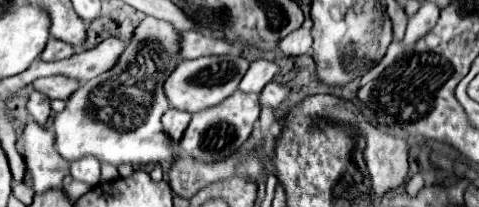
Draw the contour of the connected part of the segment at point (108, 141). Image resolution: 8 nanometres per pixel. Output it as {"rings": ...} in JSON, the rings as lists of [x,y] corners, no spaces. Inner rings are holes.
{"rings":[[[146,16],[118,64],[94,80],[80,84],[66,100],[66,108],[54,116],[52,128],[58,154],[70,164],[82,156],[98,156],[100,164],[112,164],[116,168],[122,164],[174,162],[160,118],[170,108],[162,84],[178,62],[178,32],[172,24]]]}

